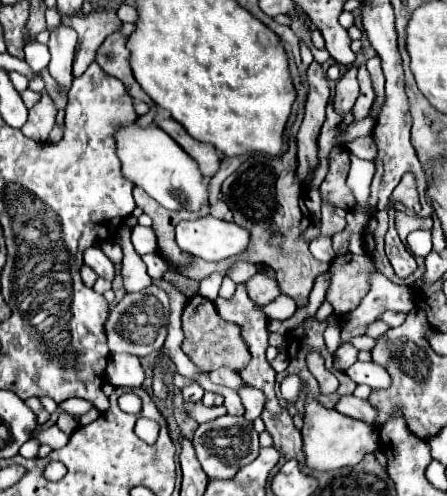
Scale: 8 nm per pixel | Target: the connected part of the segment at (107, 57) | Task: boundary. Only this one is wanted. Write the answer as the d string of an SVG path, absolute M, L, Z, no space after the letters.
M123 24L121 26L121 30L117 30L115 34L111 34L103 44L101 44L101 48L99 48L99 54L97 54L97 64L107 72L107 74L111 74L111 76L115 76L115 78L119 78L121 82L123 82L123 86L127 86L127 94L131 94L131 98L135 98L135 100L143 100L143 102L147 102L147 104L151 104L151 108L153 108L153 102L151 102L151 98L145 94L145 90L137 84L137 80L133 78L133 72L131 72L131 66L129 66L129 50L127 50L127 38L131 36L131 32L135 30L135 24Z

